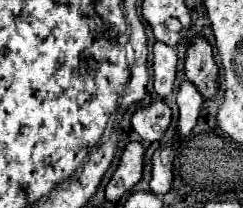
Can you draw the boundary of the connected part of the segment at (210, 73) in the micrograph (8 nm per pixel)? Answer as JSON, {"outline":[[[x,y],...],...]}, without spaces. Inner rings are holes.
{"outline":[[[196,36],[186,50],[186,78],[196,86],[202,98],[210,100],[218,92],[218,66],[206,38]]]}

